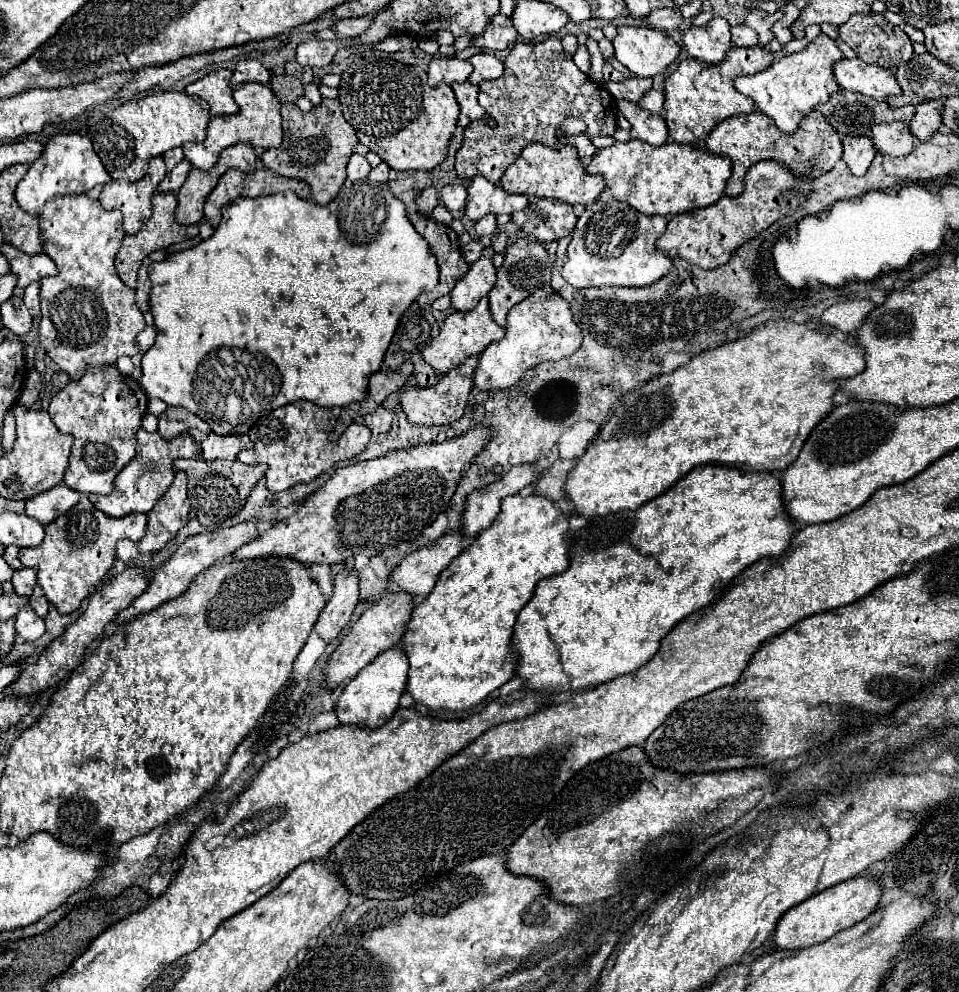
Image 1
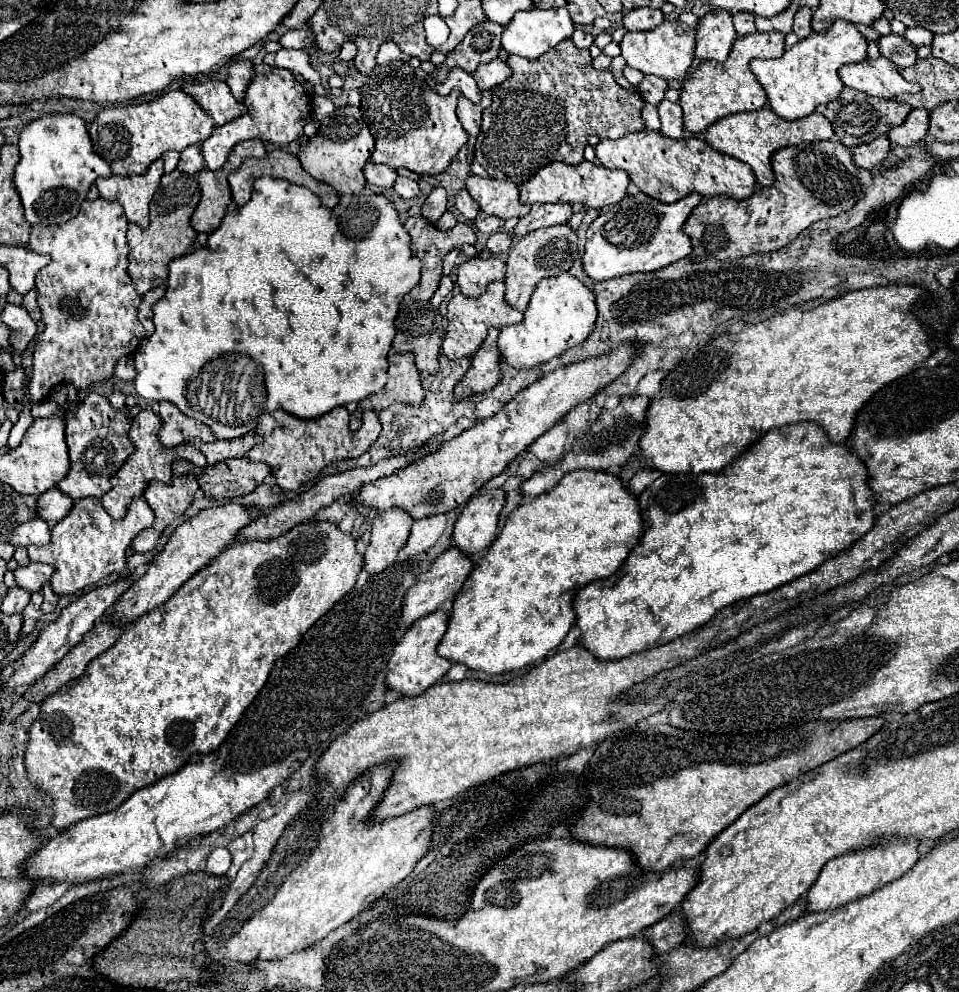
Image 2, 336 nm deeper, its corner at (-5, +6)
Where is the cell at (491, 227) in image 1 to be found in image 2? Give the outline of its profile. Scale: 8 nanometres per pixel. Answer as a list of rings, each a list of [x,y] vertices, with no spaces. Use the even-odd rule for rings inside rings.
[[[480,211],[478,217],[476,217],[476,229],[486,233],[486,235],[492,235],[492,233],[500,231],[502,225],[504,225],[504,219],[494,217],[494,215],[486,215],[484,211]]]

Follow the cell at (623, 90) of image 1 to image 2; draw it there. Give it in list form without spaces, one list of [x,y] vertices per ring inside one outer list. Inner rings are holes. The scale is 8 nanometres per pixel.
[[[646,75],[644,81],[638,85],[638,91],[642,93],[646,103],[658,105],[664,99],[664,93],[668,89],[668,83],[662,77],[654,77],[654,75]]]

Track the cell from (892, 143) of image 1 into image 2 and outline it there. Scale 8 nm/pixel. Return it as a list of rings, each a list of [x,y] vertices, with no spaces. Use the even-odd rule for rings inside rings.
[[[912,109],[912,113],[906,117],[902,125],[890,129],[888,139],[892,145],[902,145],[902,147],[916,145],[924,141],[928,133],[928,123],[930,123],[930,115],[926,109]]]

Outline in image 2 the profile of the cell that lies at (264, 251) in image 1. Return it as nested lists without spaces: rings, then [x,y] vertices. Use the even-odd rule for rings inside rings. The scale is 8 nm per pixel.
[[[260,177],[254,181],[254,191],[250,201],[236,209],[228,211],[220,227],[210,233],[206,249],[198,249],[192,255],[182,255],[170,265],[168,289],[166,295],[154,305],[154,325],[156,331],[142,341],[140,349],[134,355],[138,375],[134,379],[136,393],[148,401],[170,401],[188,417],[194,417],[206,423],[216,439],[236,439],[256,429],[256,419],[274,409],[286,409],[288,413],[300,419],[316,419],[338,405],[348,405],[352,401],[362,401],[368,395],[382,389],[388,381],[388,349],[396,335],[394,319],[398,315],[398,305],[402,297],[420,281],[422,261],[414,253],[412,239],[404,225],[400,225],[398,211],[384,195],[352,195],[342,199],[336,207],[328,209],[320,205],[318,197],[306,187],[292,185],[282,179]]]

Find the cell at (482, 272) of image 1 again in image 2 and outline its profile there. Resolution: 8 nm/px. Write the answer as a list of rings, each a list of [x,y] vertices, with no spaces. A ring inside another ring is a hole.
[[[474,257],[456,267],[456,283],[466,297],[478,297],[488,287],[488,283],[504,281],[504,273],[506,263],[502,257]]]

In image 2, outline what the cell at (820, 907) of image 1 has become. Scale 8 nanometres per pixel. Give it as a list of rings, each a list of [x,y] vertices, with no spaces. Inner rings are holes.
[[[888,841],[870,849],[860,849],[858,853],[848,853],[838,859],[830,859],[814,885],[808,889],[808,913],[820,913],[828,909],[838,909],[852,899],[866,897],[890,881],[896,881],[904,873],[908,873],[914,867],[914,861],[918,861],[918,841]]]

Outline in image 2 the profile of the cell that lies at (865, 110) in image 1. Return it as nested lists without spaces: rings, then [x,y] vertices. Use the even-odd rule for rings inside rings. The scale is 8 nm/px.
[[[844,87],[844,91],[840,93],[838,99],[820,105],[818,113],[822,113],[824,117],[830,119],[830,123],[834,125],[834,133],[836,137],[846,145],[846,147],[856,147],[860,143],[870,143],[880,135],[886,135],[892,127],[902,125],[904,119],[908,117],[908,113],[912,111],[910,105],[902,105],[896,99],[878,99],[878,97],[870,97],[862,91],[856,91],[852,87]]]

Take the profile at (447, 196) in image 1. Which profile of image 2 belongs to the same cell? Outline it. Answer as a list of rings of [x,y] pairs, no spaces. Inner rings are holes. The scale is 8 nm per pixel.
[[[460,189],[460,191],[458,191],[458,195],[456,195],[456,199],[454,199],[454,205],[456,205],[456,209],[458,209],[468,221],[474,221],[476,215],[478,215],[478,211],[480,211],[478,203],[468,195],[466,189]]]

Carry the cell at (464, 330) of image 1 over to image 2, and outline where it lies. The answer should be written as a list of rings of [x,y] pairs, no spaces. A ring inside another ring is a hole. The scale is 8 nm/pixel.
[[[498,281],[490,283],[488,289],[476,299],[468,299],[462,293],[458,293],[448,301],[448,331],[446,331],[446,337],[444,337],[444,343],[442,343],[442,353],[448,359],[472,357],[478,351],[478,347],[484,341],[490,327],[504,329],[508,325],[520,323],[522,317],[524,315],[520,311],[512,309],[504,301],[504,283],[498,283]]]

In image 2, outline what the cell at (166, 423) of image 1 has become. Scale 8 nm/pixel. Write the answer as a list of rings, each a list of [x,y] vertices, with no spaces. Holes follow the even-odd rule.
[[[160,401],[158,405],[158,415],[162,417],[162,429],[160,429],[160,439],[164,447],[176,447],[192,437],[200,437],[204,443],[214,443],[216,437],[210,431],[208,425],[202,421],[196,421],[192,417],[186,417],[174,403],[170,401]]]

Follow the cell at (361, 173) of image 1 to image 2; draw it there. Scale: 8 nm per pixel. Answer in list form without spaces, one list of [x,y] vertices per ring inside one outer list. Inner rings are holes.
[[[368,161],[364,165],[364,177],[368,183],[380,185],[380,187],[392,187],[392,183],[396,181],[396,171],[388,165],[376,165],[372,161]]]

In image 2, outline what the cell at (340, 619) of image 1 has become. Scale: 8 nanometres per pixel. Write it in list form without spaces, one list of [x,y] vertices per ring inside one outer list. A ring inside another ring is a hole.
[[[390,509],[374,517],[372,539],[366,547],[362,565],[362,571],[368,577],[382,573],[396,561],[396,555],[410,533],[410,525],[412,519],[400,509]]]

